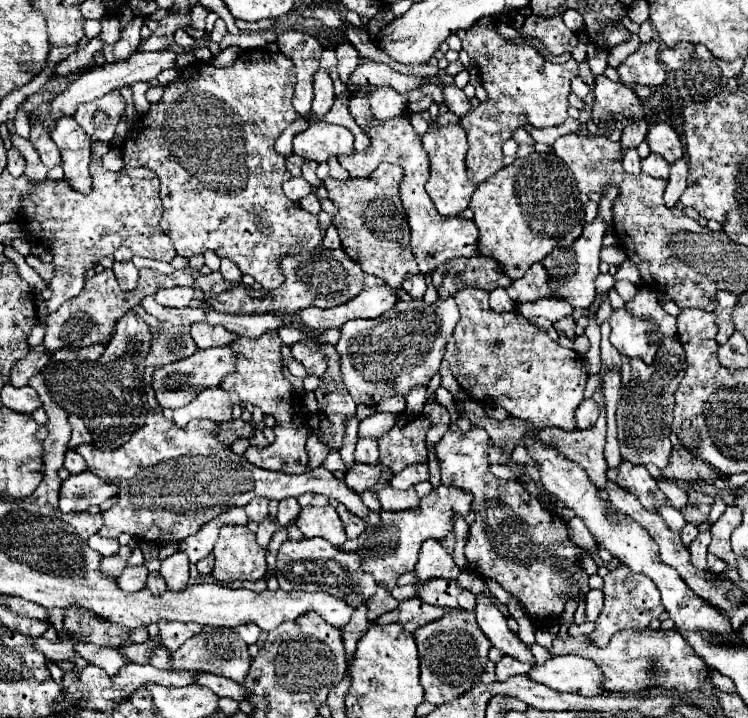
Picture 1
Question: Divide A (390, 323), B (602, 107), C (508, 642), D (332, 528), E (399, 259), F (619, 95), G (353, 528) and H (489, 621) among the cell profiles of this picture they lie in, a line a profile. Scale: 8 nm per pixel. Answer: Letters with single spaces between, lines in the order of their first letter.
A
B F
C H
D
E
G

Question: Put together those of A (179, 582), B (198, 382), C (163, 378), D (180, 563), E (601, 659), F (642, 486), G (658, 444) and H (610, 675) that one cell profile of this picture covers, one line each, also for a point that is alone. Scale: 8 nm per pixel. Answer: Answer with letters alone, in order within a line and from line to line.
A D
B C
E H
F
G

